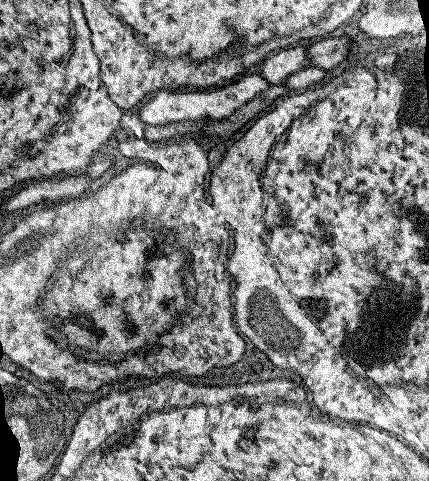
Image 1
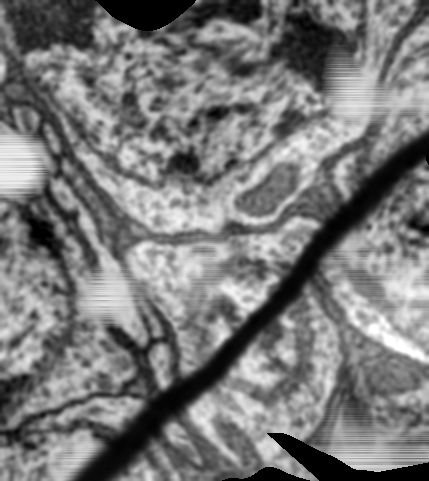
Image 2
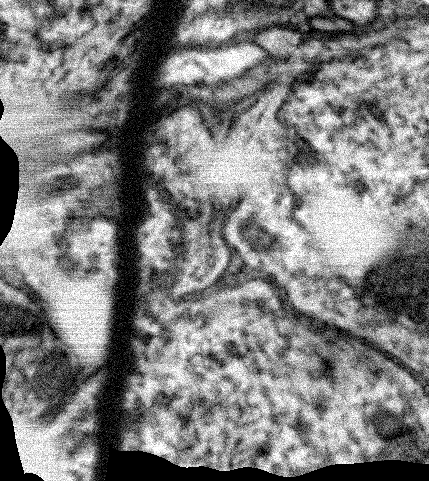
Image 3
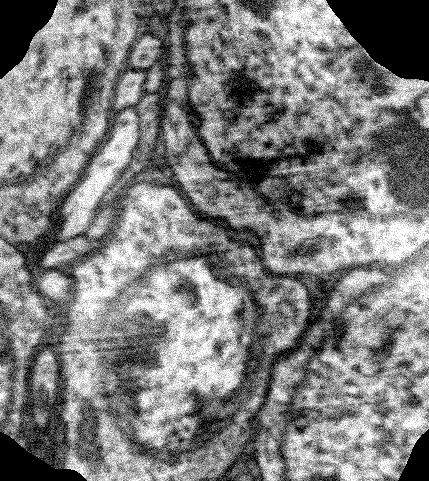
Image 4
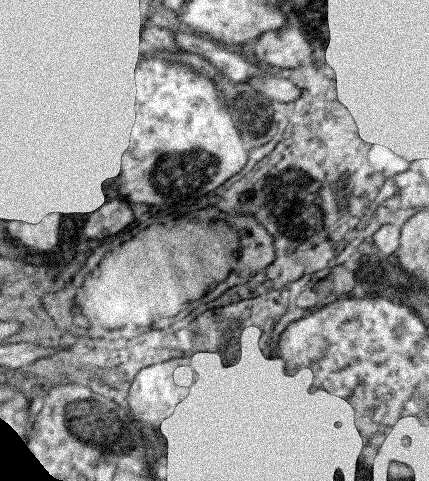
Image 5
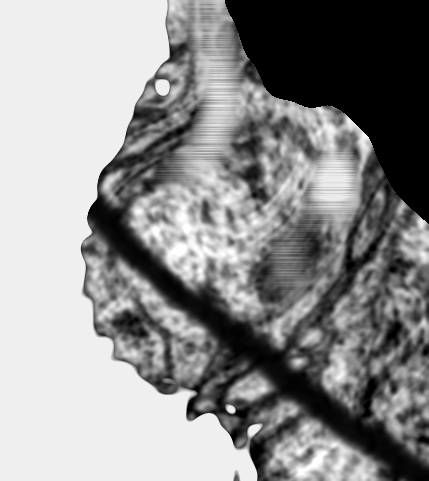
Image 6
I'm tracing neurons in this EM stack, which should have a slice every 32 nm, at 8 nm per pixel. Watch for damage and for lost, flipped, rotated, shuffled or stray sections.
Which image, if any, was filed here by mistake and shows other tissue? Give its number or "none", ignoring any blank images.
5

